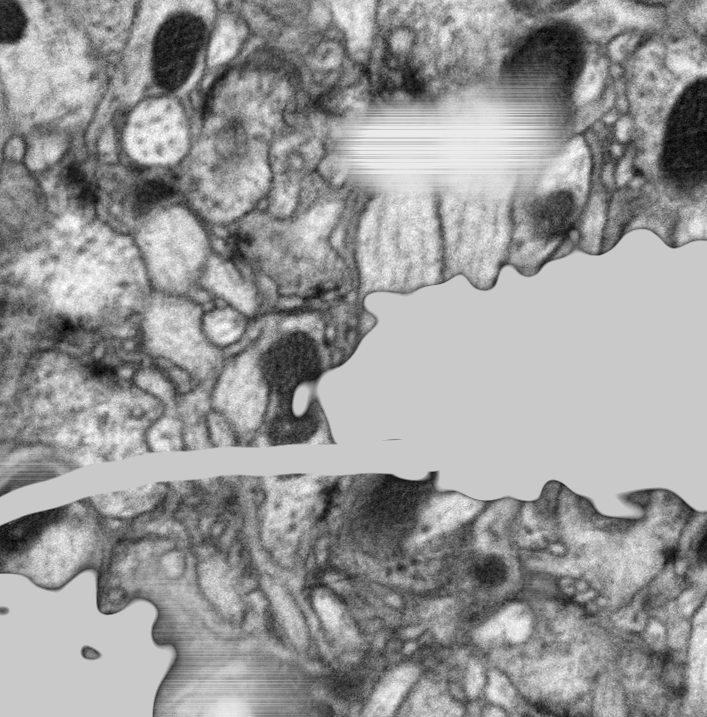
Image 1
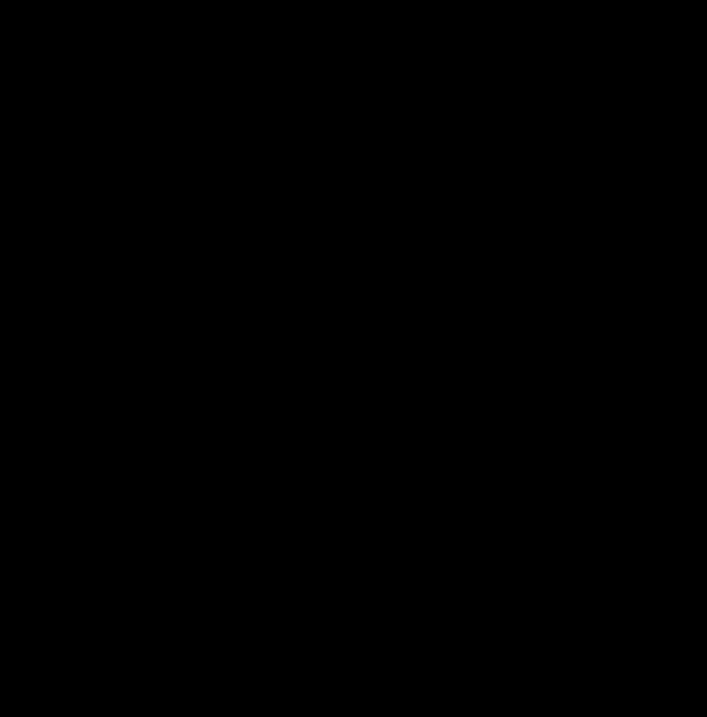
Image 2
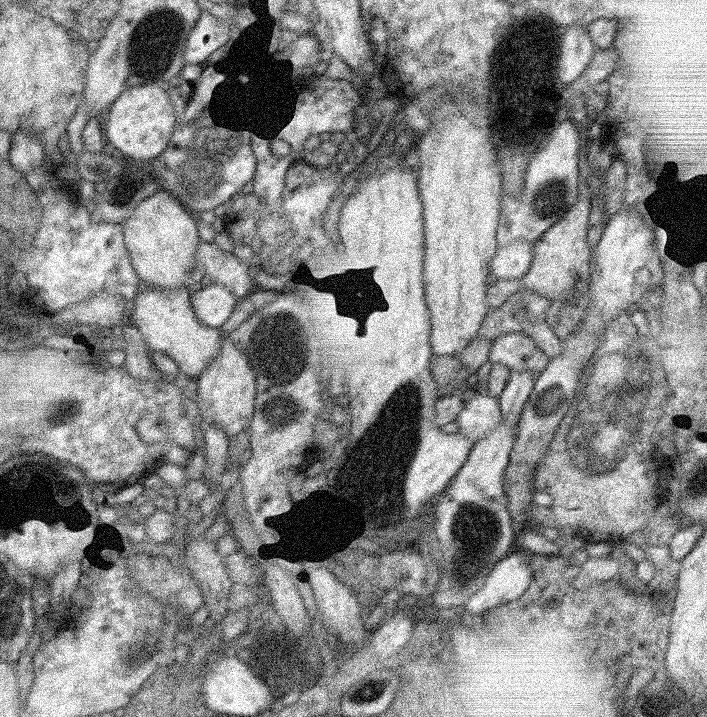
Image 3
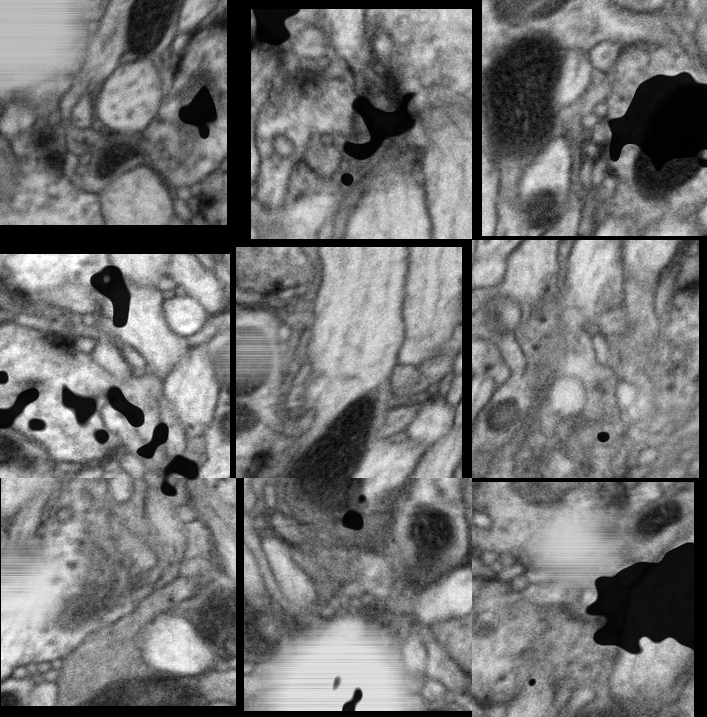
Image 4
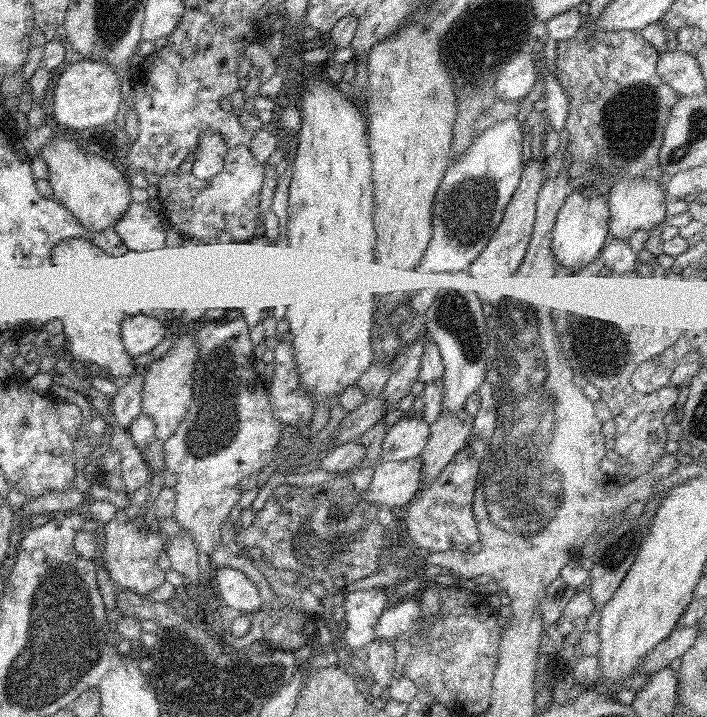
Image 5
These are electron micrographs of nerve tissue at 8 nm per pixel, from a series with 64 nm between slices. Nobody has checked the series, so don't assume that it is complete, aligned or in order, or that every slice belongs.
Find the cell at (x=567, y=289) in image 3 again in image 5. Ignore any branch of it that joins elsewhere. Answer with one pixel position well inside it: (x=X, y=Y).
(x=500, y=261)

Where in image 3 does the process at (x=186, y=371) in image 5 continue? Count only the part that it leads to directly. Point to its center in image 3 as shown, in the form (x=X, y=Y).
(x=225, y=393)

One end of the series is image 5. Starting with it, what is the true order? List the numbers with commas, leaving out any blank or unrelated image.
5, 1, 4, 3

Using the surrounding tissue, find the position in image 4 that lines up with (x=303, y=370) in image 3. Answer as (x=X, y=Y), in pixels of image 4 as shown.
(x=261, y=384)

